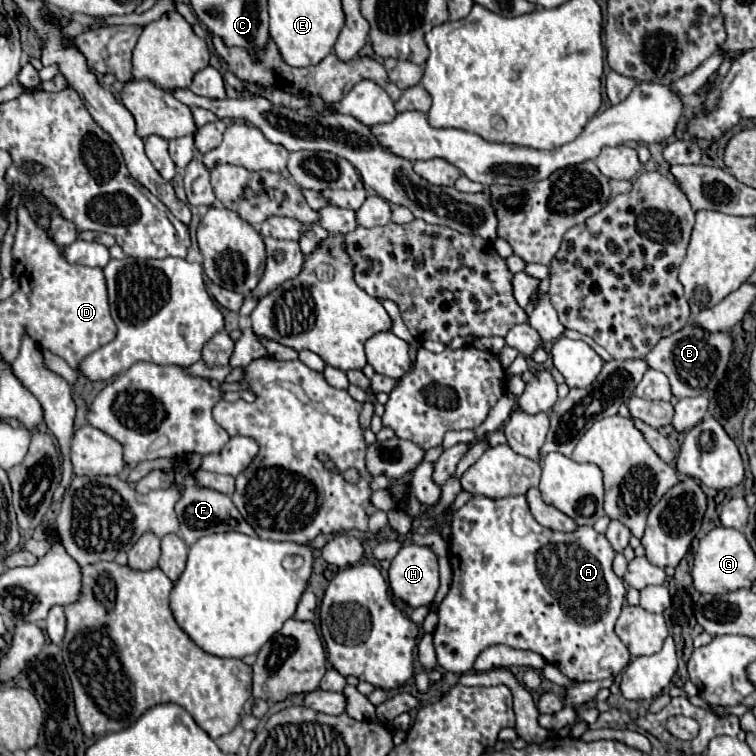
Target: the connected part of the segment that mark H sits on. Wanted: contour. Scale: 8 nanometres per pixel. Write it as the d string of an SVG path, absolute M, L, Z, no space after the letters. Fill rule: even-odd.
M404 544L388 570L392 594L412 608L426 606L434 600L440 578L436 554L418 544Z

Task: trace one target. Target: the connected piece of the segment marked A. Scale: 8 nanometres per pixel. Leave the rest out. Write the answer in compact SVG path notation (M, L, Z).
M476 496L454 512L448 552L454 578L448 596L438 606L438 626L434 630L434 650L444 670L470 672L476 656L494 644L534 650L576 682L604 680L620 674L630 662L626 646L614 632L626 598L624 580L612 572L616 550L592 526L580 526L570 534L554 532L536 522L526 496L500 500Z

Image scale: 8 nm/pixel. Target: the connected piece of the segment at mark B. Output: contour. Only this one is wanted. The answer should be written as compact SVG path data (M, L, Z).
M694 324L684 326L680 332L662 338L656 348L646 356L646 362L650 368L660 370L668 376L672 394L676 398L690 398L690 396L702 396L712 392L718 382L722 380L732 350L732 336L726 332L710 334Z

